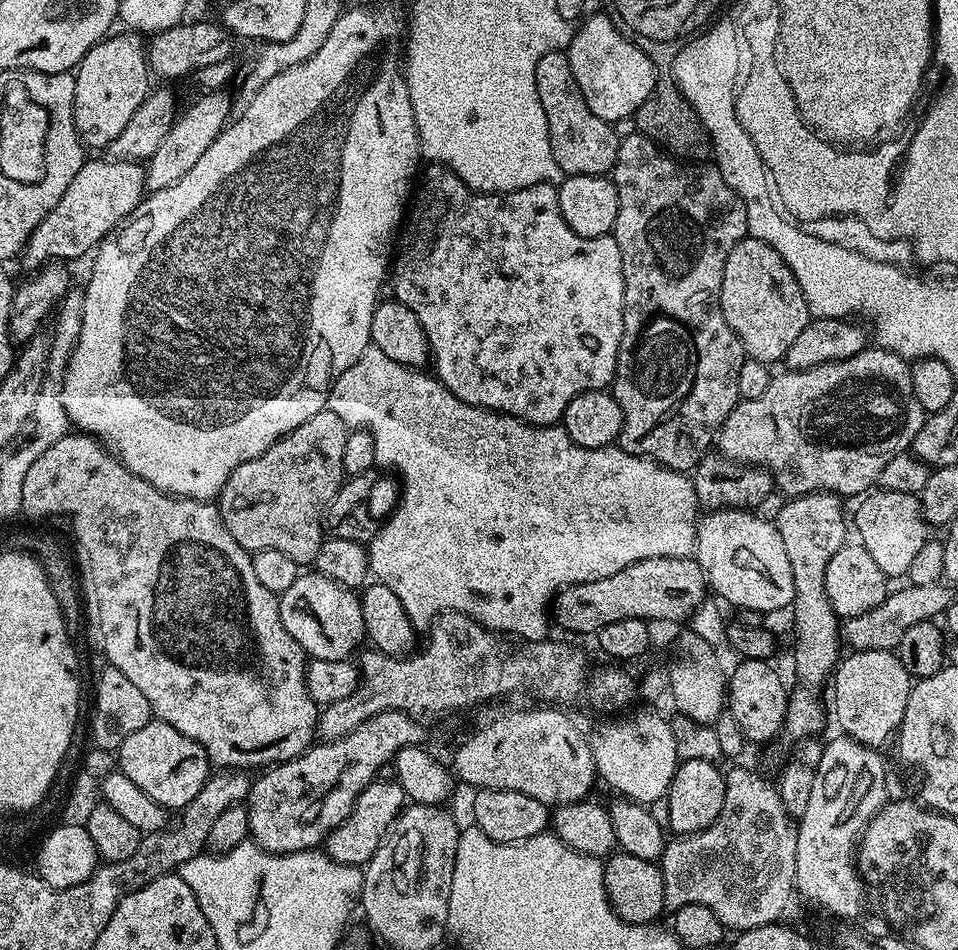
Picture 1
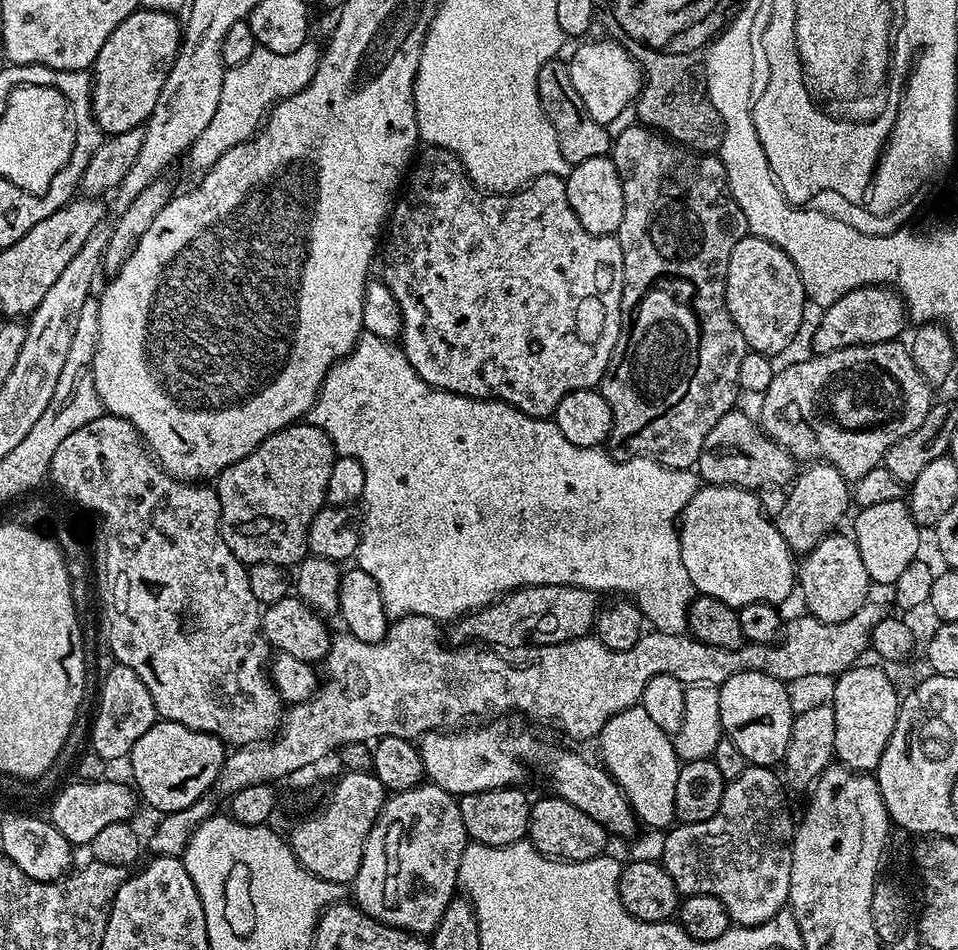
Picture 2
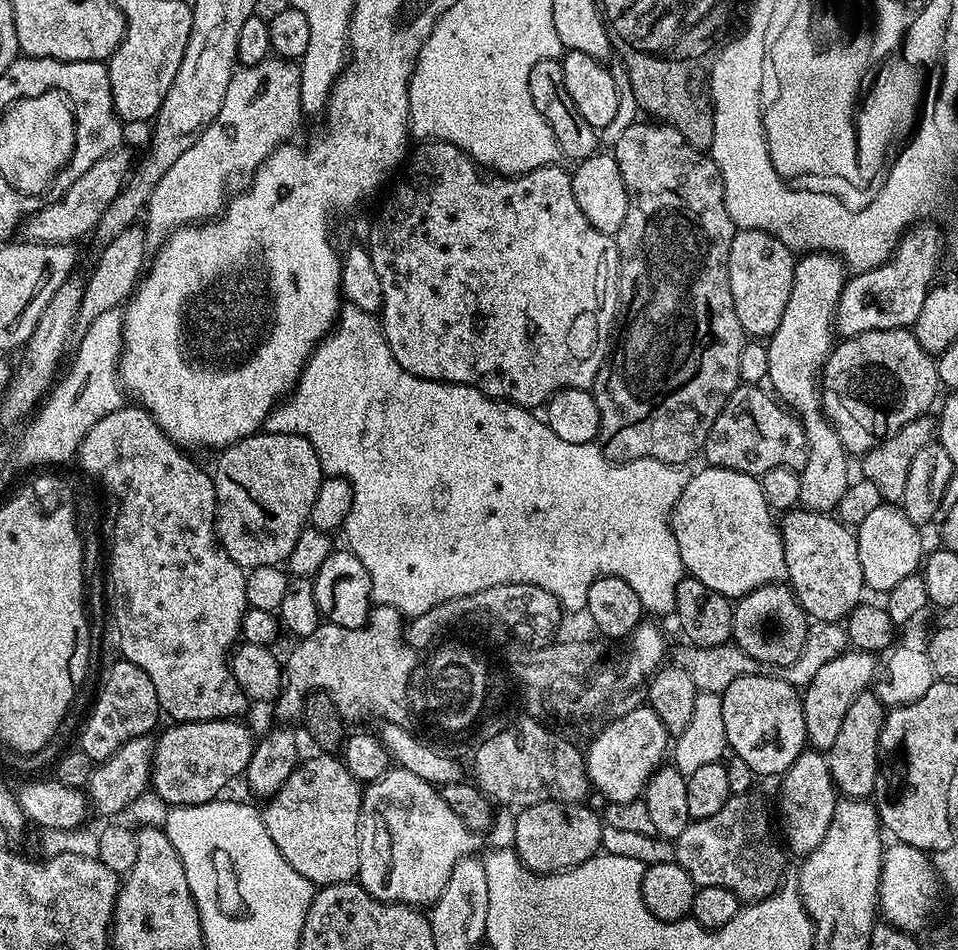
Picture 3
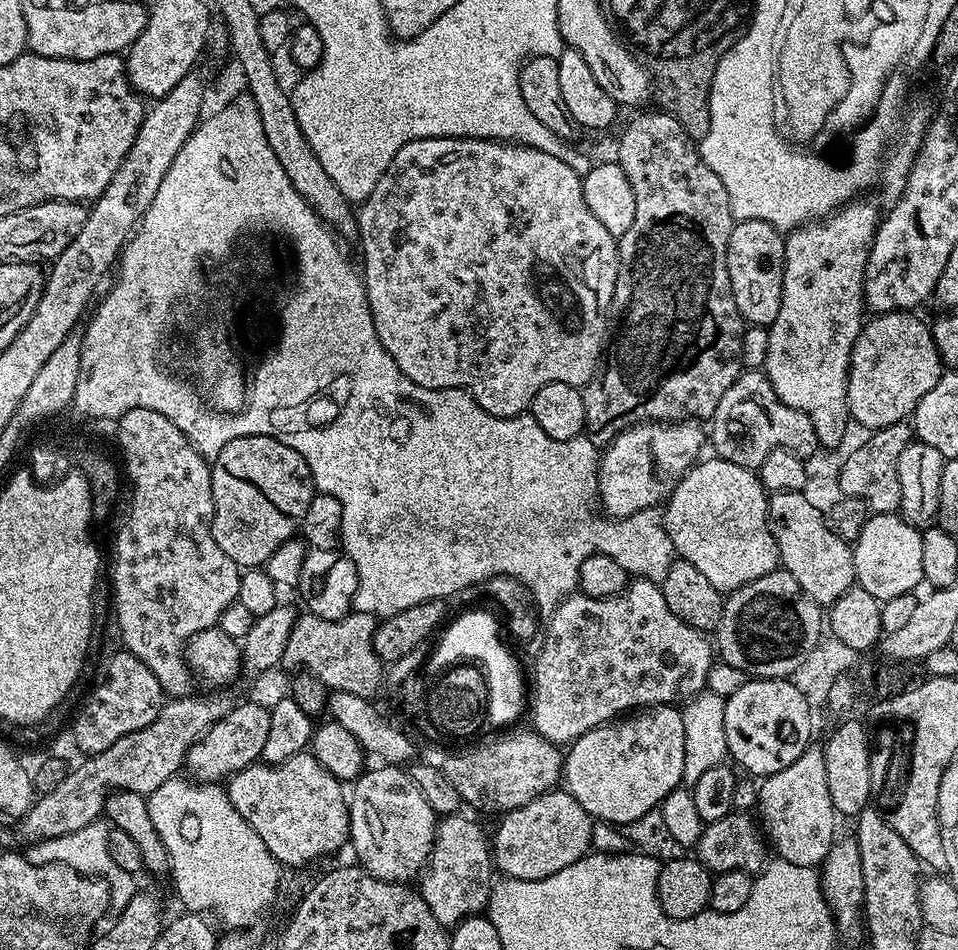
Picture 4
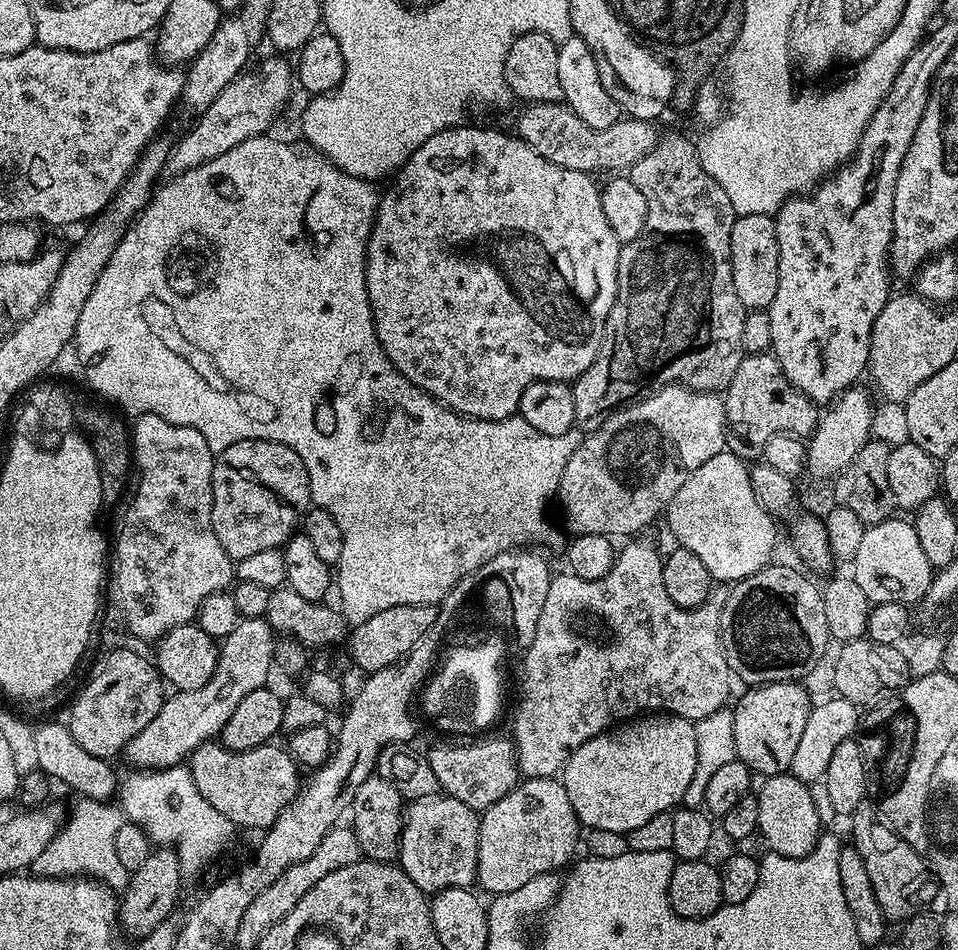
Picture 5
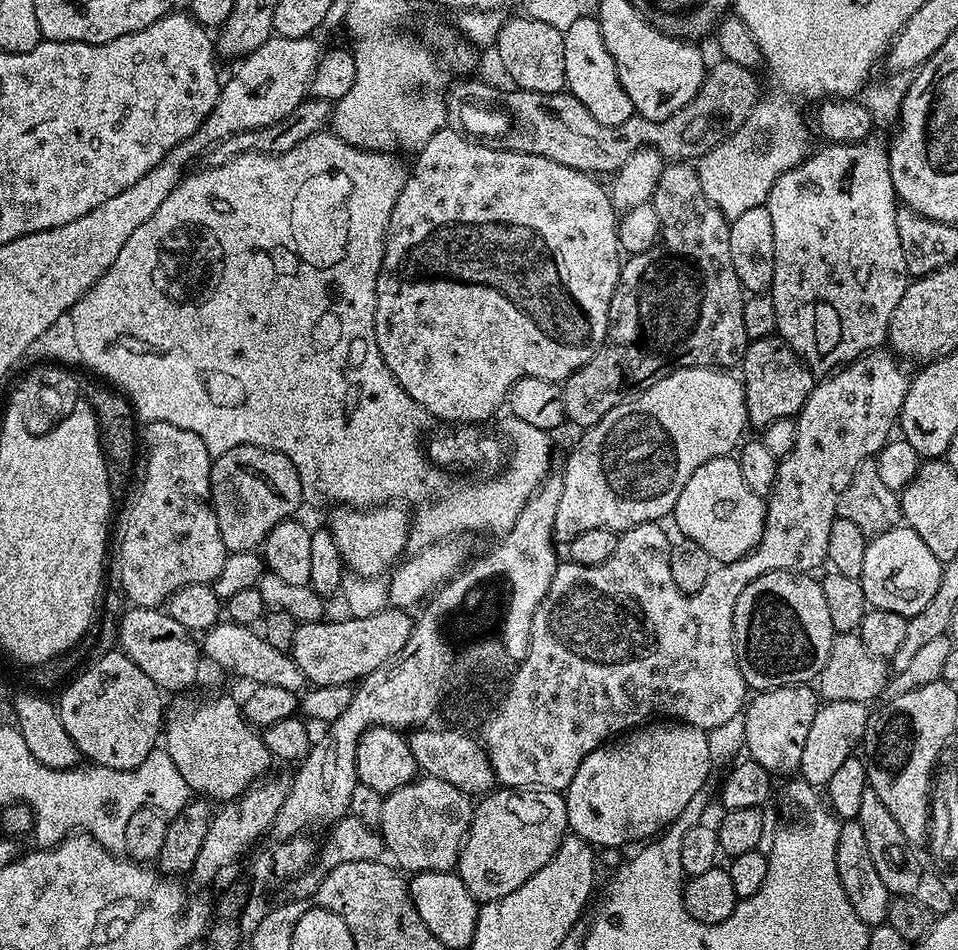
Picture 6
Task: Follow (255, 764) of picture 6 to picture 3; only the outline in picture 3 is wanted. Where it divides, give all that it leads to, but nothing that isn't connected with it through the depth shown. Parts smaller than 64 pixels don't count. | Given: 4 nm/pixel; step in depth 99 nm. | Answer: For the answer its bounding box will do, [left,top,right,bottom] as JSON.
[263,754,364,886]

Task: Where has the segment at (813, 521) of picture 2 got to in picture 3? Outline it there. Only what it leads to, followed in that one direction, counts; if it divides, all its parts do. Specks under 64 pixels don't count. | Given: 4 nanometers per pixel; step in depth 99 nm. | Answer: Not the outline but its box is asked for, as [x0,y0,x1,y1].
[766,252,850,514]

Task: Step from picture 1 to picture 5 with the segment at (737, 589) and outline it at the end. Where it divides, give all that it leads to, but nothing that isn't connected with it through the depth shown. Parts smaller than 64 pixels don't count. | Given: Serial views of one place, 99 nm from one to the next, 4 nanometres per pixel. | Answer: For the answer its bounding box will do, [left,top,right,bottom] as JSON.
[666,452,777,582]

